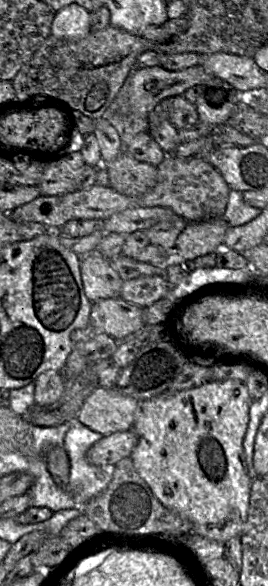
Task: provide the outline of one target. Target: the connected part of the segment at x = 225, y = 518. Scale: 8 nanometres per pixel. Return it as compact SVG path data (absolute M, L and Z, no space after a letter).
M239 380L208 381L198 387L176 393L161 393L153 398L140 401L135 411L132 429L138 437L138 442L130 454L133 465L147 483L156 498L166 508L187 519L192 524L192 532L200 536L225 543L229 539L240 536L248 517L249 498L252 479L247 474L247 463L243 450L243 439L249 422L249 408L252 399L244 384Z

